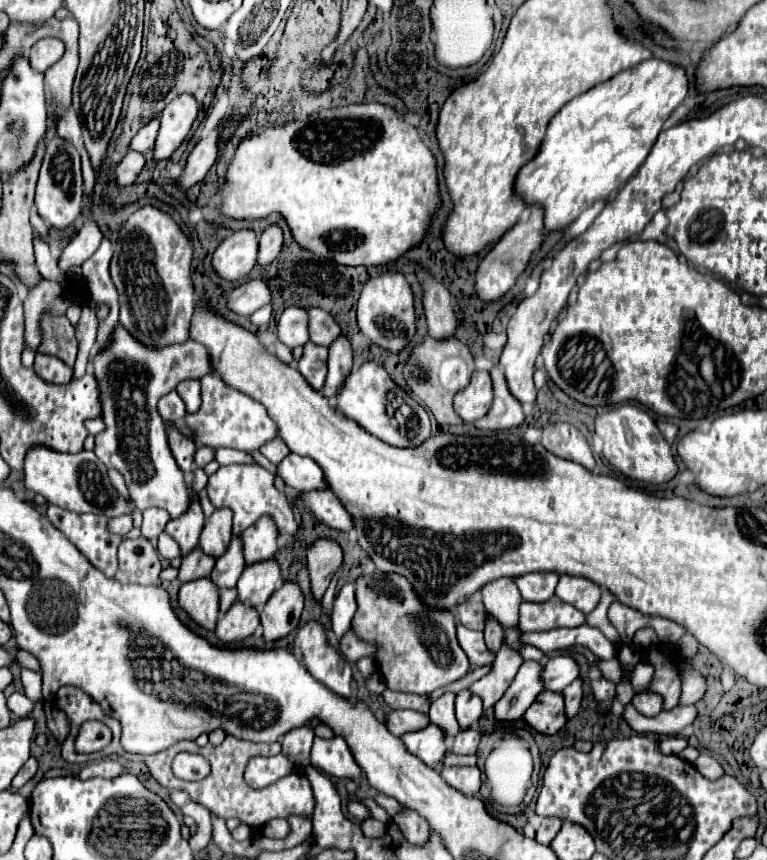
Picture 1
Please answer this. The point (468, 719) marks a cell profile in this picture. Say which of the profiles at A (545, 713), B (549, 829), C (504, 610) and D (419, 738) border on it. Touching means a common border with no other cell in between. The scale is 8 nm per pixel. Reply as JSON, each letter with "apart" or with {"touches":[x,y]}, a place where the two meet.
{"A":"apart","B":"apart","C":"apart","D":"apart"}

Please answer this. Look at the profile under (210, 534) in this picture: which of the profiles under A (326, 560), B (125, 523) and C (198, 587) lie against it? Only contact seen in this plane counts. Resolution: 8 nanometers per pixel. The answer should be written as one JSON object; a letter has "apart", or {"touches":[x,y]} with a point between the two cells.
{"A":"apart","B":"apart","C":"apart"}

